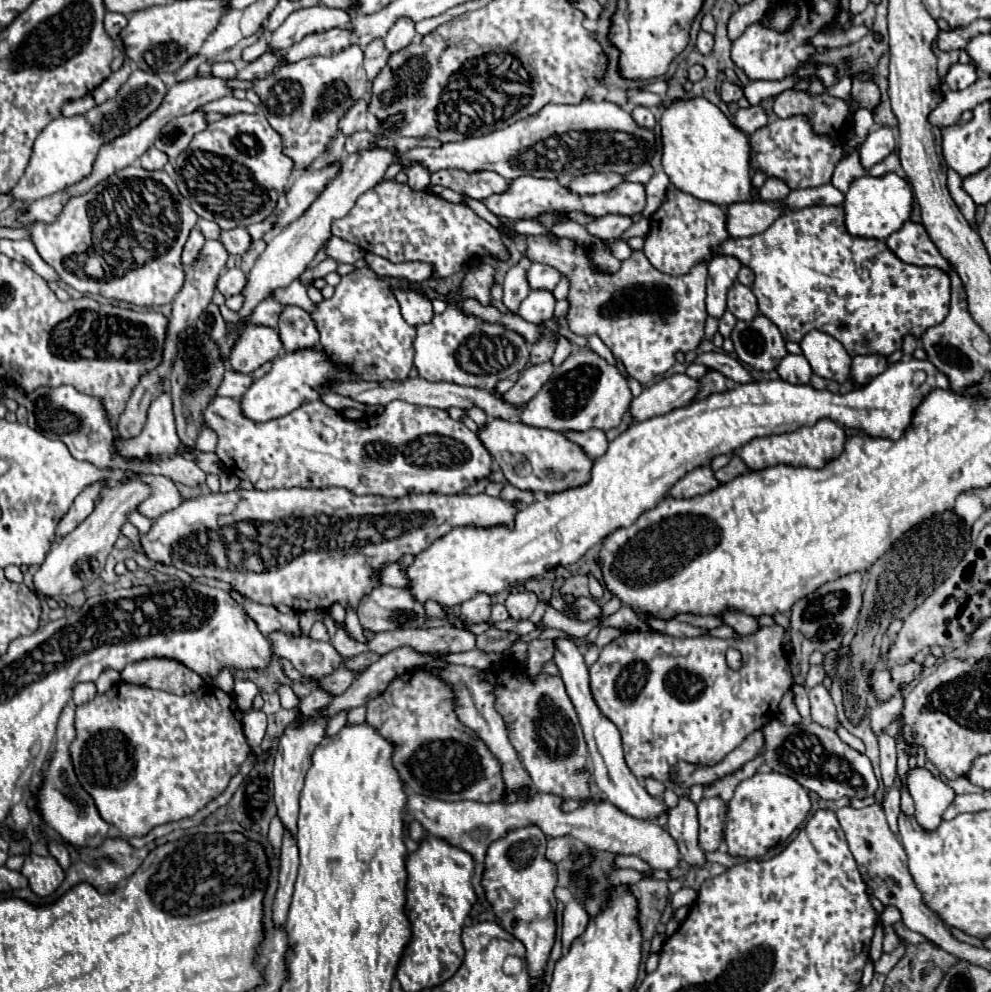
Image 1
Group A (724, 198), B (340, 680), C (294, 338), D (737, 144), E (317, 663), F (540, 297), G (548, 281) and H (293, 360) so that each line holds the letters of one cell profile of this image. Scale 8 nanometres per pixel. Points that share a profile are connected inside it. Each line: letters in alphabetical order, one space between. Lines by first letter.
A D
B
C
E
F
G
H

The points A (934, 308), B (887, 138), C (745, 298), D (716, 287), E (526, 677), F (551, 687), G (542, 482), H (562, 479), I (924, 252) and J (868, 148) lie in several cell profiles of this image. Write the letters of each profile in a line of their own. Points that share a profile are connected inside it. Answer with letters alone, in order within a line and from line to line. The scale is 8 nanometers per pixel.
A
B J
C
D
E F
G H
I

